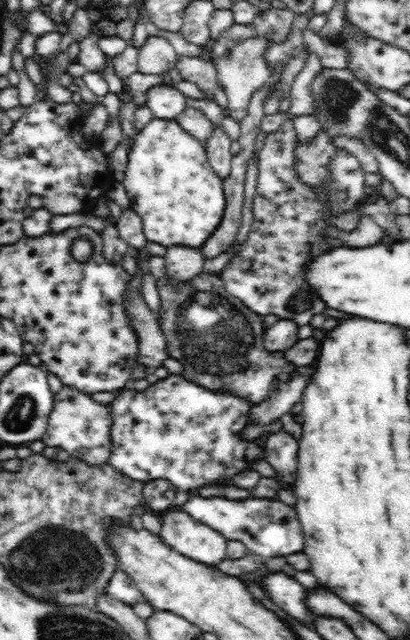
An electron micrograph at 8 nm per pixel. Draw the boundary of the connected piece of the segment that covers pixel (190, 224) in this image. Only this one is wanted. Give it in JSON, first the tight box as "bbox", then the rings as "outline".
{"bbox":[122,117,225,248],"outline":[[[154,117],[135,135],[130,145],[122,184],[131,200],[130,210],[141,217],[147,241],[161,244],[166,248],[171,246],[201,248],[209,240],[209,236],[217,230],[225,210],[223,182],[209,164],[204,143],[187,133],[175,119]]]}

